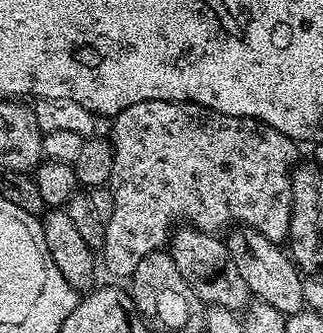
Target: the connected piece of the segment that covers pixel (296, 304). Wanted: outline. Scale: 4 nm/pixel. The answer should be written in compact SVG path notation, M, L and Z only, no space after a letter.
M237 225L228 232L227 246L231 253L231 261L235 261L235 269L239 269L239 277L243 277L243 281L249 287L250 296L271 305L286 317L294 315L306 306L302 272L278 244L271 242L254 227Z

